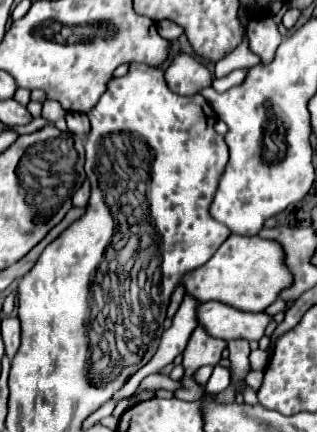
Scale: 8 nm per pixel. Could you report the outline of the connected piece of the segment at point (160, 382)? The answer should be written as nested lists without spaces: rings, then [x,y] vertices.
[[[155,373],[145,377],[132,396],[134,397],[135,394],[137,394],[137,392],[140,392],[141,390],[166,389],[174,392],[179,387],[181,387],[181,383],[179,383],[179,381],[174,381],[171,380],[169,376],[164,376],[159,373]]]

